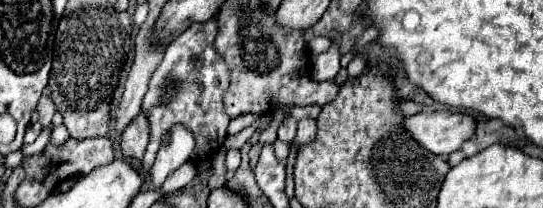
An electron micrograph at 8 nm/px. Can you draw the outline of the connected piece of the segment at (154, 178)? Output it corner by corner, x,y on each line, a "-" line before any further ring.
175,126
165,136
165,142
157,152
157,160
151,168
151,184
155,188
161,188
165,178
189,160
191,152
193,152
193,134
189,134
183,126

